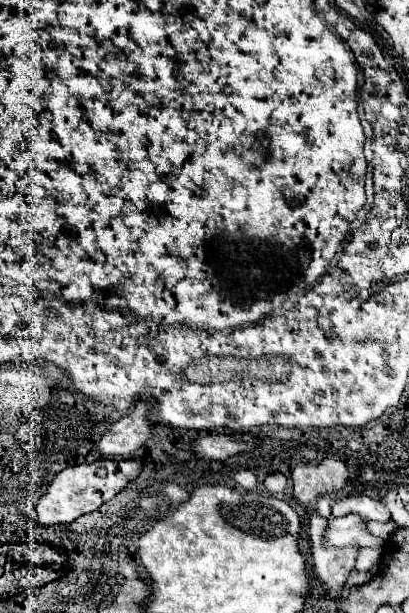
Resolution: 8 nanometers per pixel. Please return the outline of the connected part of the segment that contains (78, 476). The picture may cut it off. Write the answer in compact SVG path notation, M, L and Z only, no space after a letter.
M101 458L91 464L79 464L79 466L67 468L61 474L57 474L57 478L49 486L49 492L39 500L39 504L37 504L39 524L43 524L43 526L69 524L69 522L77 520L79 516L97 510L103 502L117 496L139 474L141 474L141 460L119 460L117 462L117 460Z

